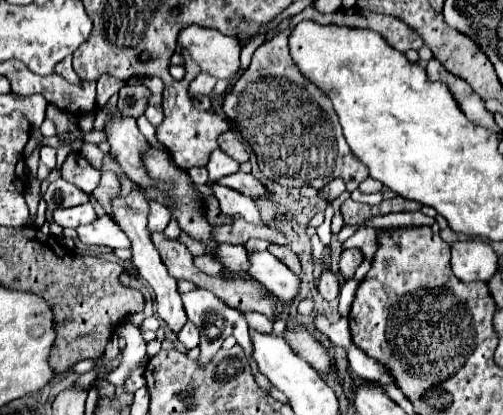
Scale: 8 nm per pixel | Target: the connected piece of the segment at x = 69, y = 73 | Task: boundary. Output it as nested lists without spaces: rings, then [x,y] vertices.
[[[65,57],[63,61],[59,61],[59,65],[55,65],[55,73],[57,75],[61,75],[61,77],[65,77],[67,81],[79,81],[79,77],[77,77],[77,73],[73,71],[73,67],[71,67],[71,57]]]

